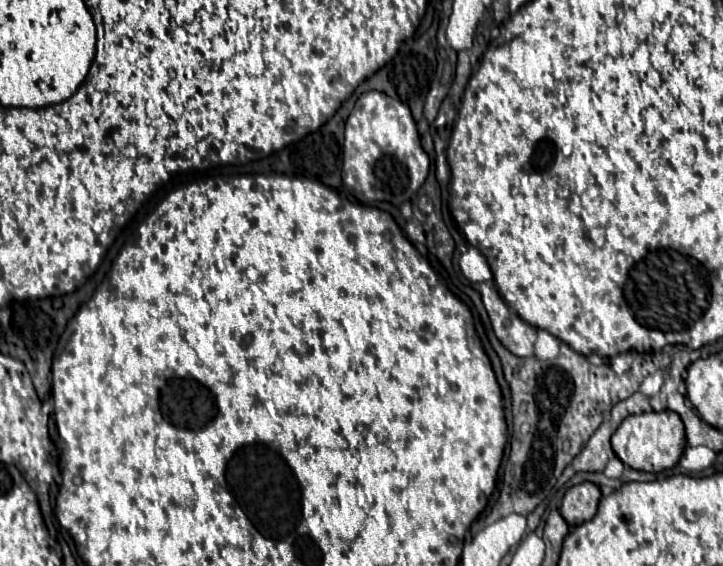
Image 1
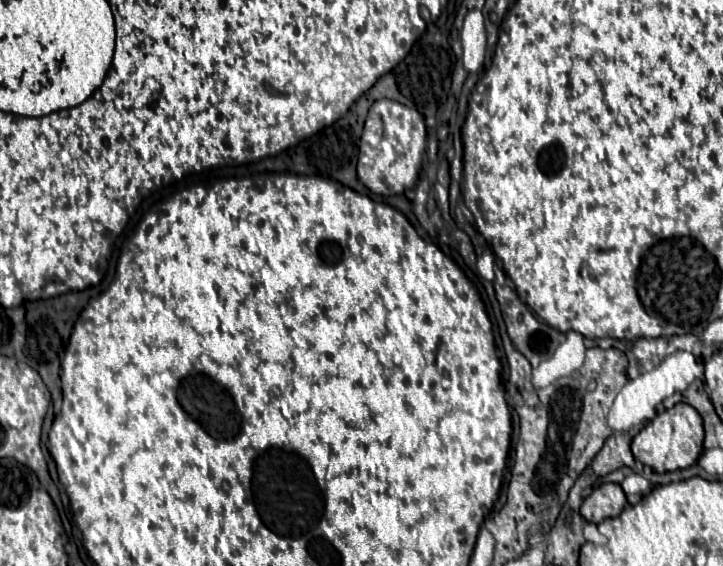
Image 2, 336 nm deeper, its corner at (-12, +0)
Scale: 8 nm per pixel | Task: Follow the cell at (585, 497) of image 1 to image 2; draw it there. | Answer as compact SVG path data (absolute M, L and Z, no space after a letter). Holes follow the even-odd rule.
M606 482L592 490L592 494L584 500L580 514L584 516L584 520L600 524L606 518L618 516L624 506L626 506L626 494L622 492L620 484Z

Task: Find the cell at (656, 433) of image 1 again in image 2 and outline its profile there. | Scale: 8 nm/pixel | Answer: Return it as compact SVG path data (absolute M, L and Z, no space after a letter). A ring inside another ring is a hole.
M676 404L674 408L658 414L632 438L632 454L644 466L650 466L656 472L672 472L688 468L696 462L702 450L702 440L704 440L704 428L700 414L688 404Z

